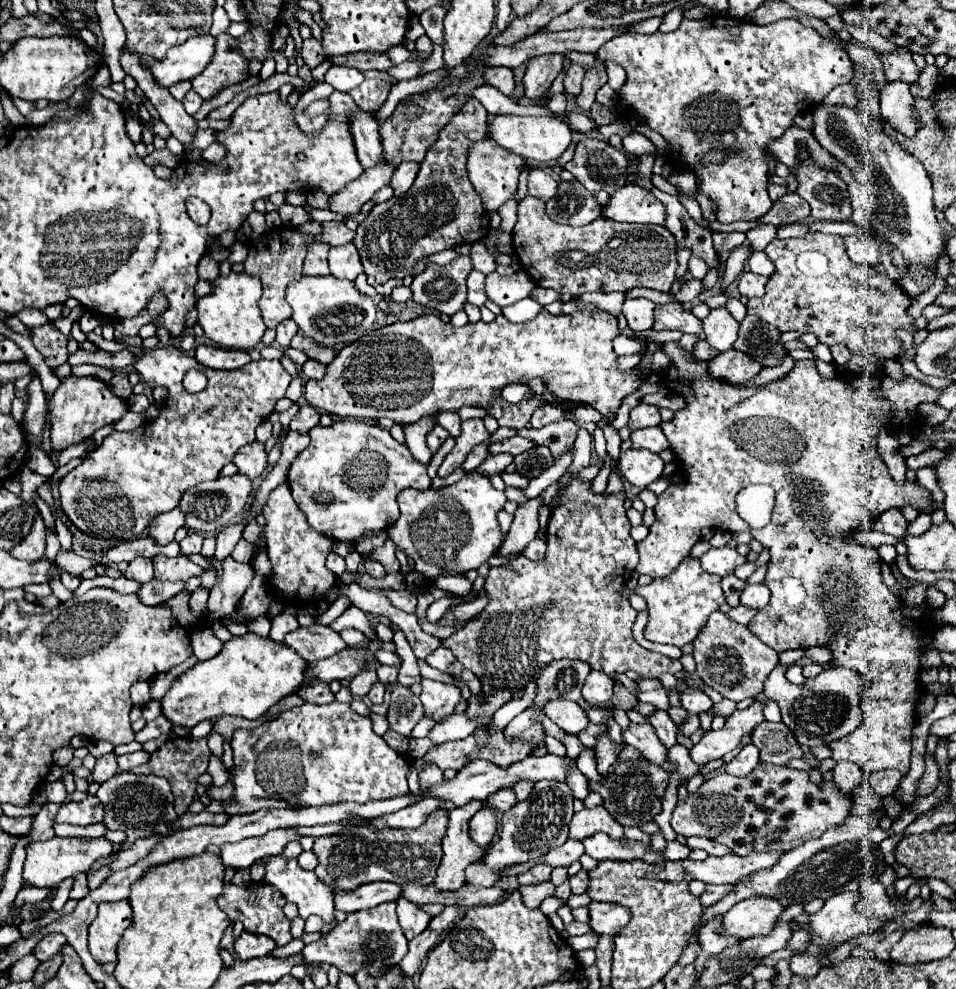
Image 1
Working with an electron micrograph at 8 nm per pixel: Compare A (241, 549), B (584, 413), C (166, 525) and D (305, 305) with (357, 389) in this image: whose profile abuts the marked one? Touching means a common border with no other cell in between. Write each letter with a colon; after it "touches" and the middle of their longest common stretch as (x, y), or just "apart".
A: apart
B: touches (597, 411)
C: apart
D: touches (353, 341)

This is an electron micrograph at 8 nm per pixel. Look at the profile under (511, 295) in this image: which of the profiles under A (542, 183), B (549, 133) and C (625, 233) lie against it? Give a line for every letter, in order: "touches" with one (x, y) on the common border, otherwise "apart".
A: apart
B: apart
C: touches (529, 275)

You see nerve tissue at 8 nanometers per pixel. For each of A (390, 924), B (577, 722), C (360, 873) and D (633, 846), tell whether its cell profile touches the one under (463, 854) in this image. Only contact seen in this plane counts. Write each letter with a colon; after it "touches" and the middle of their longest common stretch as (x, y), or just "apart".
A: apart
B: apart
C: touches (441, 846)
D: apart

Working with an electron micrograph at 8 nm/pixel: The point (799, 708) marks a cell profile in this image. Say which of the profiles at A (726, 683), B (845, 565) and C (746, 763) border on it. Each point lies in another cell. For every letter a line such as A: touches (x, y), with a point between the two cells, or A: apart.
A: touches (766, 679)
B: touches (860, 702)
C: apart

